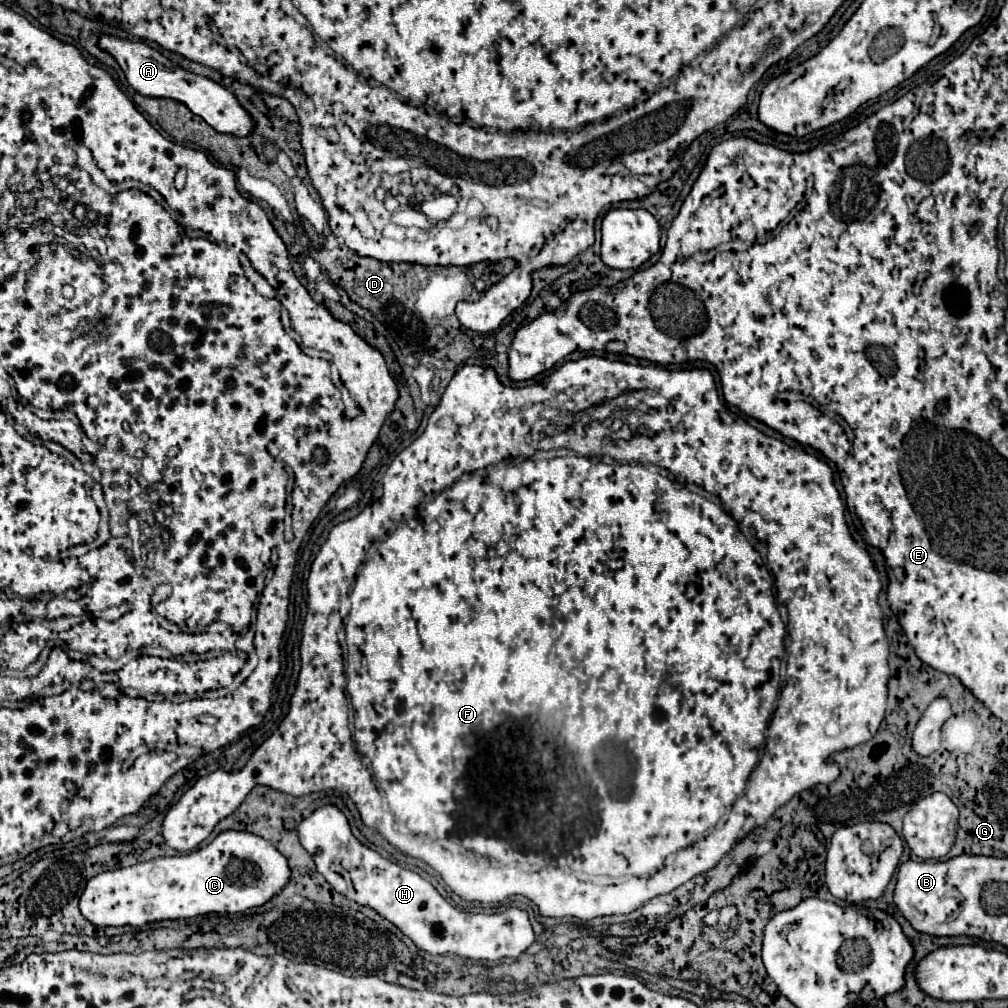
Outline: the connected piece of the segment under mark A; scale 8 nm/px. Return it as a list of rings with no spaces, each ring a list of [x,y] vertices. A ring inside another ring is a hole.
[[[101,36],[99,46],[103,50],[107,50],[111,56],[115,56],[115,60],[119,62],[119,66],[123,68],[123,72],[127,76],[127,82],[141,96],[171,98],[175,102],[181,102],[195,116],[203,118],[213,130],[217,130],[221,134],[233,134],[237,138],[245,138],[255,130],[253,116],[239,104],[235,94],[229,92],[225,86],[221,86],[219,82],[183,70],[179,64],[173,64],[169,58],[165,58],[159,50],[155,50],[143,42],[129,42],[129,40],[121,40],[115,36]]]

